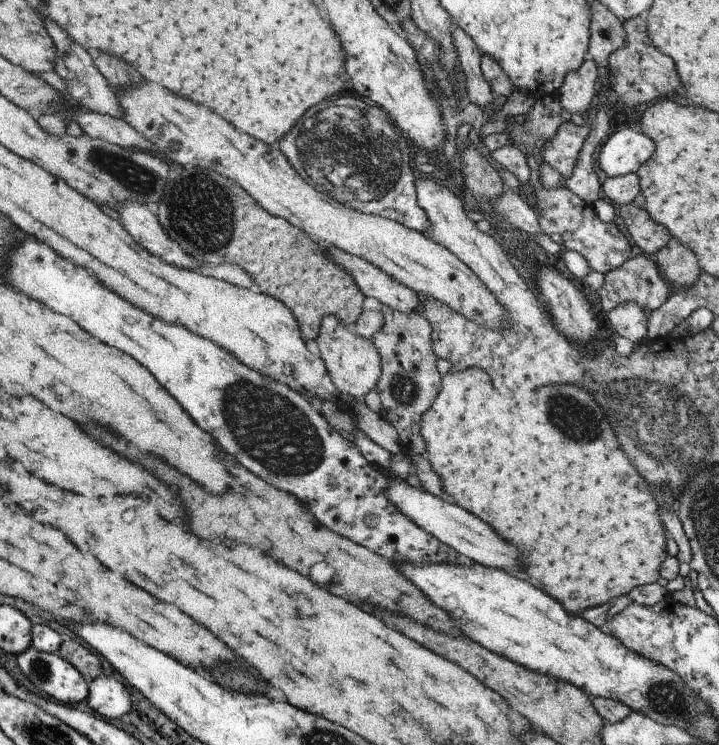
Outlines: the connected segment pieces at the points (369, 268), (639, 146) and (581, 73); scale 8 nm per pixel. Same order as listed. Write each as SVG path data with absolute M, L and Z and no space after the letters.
M327 246L325 251L335 263L342 265L343 269L353 276L366 297L373 296L383 306L393 308L401 313L421 310L421 297L411 288L382 272L377 266L370 264L362 257L332 246Z
M636 125L613 132L602 144L597 158L607 177L636 173L655 151L655 142Z
M587 56L578 70L569 72L559 88L559 101L570 114L576 112L586 116L587 110L596 101L599 89L597 64Z

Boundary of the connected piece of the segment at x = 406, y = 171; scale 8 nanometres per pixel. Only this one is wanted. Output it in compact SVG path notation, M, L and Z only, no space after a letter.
M329 96L306 110L300 120L276 142L276 146L299 176L316 190L322 191L322 194L358 212L378 215L424 233L431 226L427 214L417 201L416 179L410 167L408 143L401 133L396 132L391 120L382 107L366 104L360 98Z

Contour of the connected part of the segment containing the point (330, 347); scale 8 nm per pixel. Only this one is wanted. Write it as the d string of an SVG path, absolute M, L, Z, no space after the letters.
M326 315L322 319L316 342L321 359L336 388L362 402L364 396L376 388L380 378L381 356L376 345L371 339L356 334L352 326L340 322L334 315Z

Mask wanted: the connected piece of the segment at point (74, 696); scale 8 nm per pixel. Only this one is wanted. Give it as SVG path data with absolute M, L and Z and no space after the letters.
M30 647L17 660L28 680L58 702L78 704L88 696L84 677L57 653L43 653Z

